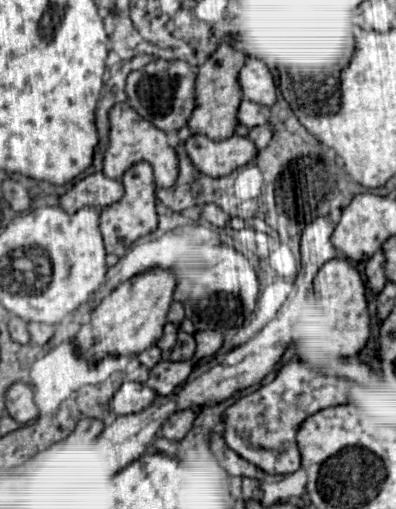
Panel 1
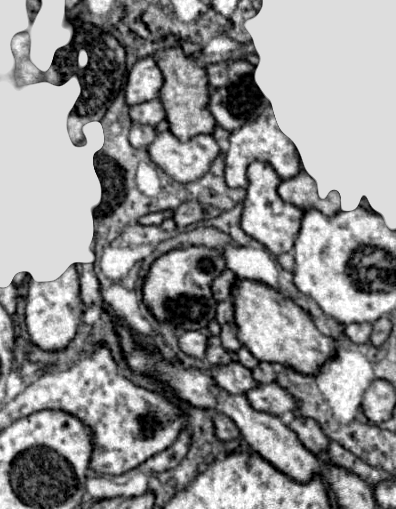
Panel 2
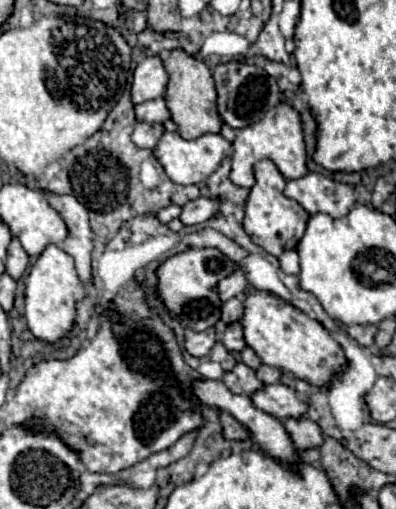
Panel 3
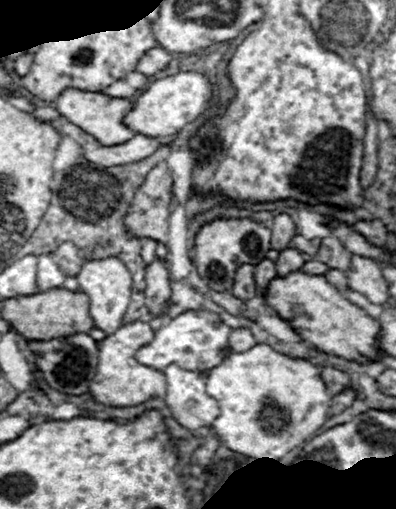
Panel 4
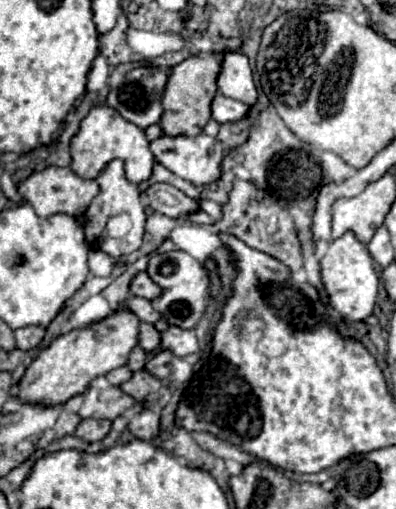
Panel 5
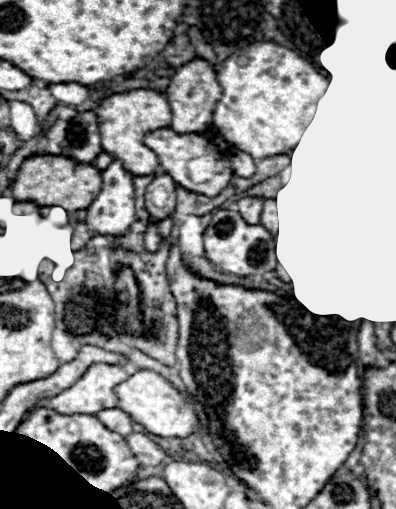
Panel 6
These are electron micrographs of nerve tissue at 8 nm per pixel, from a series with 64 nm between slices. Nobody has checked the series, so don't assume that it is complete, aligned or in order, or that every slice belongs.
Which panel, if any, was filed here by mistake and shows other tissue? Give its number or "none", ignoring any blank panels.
none

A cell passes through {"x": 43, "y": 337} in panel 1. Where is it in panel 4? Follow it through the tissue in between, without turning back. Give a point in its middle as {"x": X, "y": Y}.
{"x": 337, "y": 382}

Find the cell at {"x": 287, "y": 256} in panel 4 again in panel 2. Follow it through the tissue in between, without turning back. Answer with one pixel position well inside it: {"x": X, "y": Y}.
{"x": 229, "y": 333}

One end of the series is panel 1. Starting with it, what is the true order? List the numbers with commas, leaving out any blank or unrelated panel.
1, 2, 3, 4, 5, 6

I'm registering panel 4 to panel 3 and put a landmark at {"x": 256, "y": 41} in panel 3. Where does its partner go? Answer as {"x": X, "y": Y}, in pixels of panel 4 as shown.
{"x": 20, "y": 388}

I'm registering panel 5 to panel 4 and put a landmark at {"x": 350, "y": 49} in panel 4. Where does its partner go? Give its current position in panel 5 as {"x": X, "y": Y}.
{"x": 331, "y": 473}

